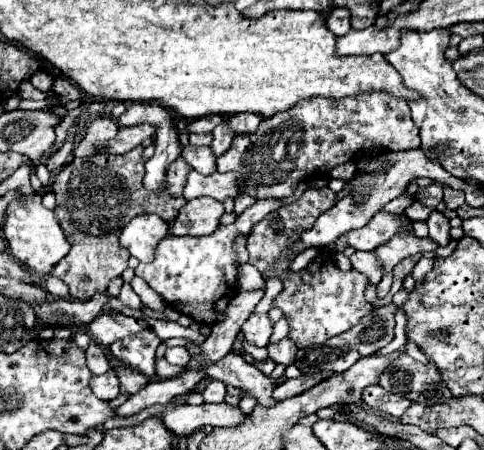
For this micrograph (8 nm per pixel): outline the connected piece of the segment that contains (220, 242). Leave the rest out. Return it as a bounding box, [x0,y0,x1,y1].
[134,199,282,325]

